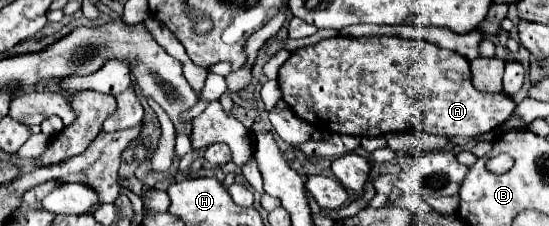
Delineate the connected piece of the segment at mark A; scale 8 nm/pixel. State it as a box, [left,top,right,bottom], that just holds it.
[279,37,515,137]

